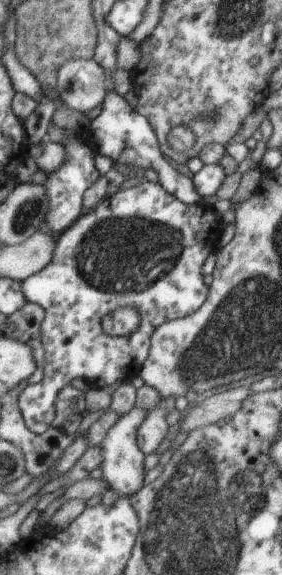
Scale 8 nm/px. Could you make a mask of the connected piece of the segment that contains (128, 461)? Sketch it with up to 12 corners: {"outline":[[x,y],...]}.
{"outline":[[133,407],[99,444],[102,478],[130,498],[144,486],[146,455],[138,428],[148,410]]}

